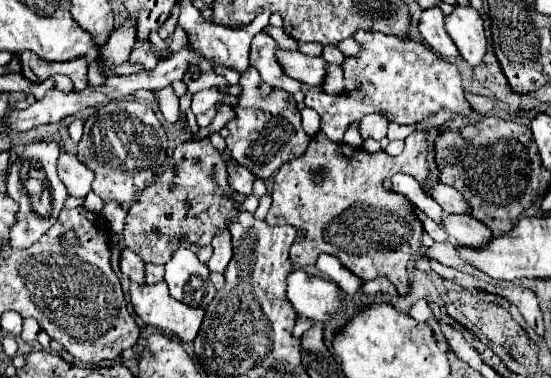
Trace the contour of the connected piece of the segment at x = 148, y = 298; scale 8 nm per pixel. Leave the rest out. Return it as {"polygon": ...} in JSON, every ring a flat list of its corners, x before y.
{"polygon":[[159,282,159,284,145,284,145,286,139,286,139,284,131,284,131,304,135,308,135,314,143,320,143,324,149,324,149,326,155,326,159,330,165,330,165,332,173,332,181,342,193,342,199,328,201,328,201,322,205,318,205,310,203,308,193,308,189,304,183,304,183,302,177,302,171,294,169,294,169,288,165,282]]}

